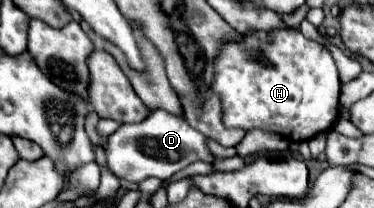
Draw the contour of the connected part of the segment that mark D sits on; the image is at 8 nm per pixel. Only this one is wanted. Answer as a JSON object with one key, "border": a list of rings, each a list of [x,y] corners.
{"border":[[[156,110],[138,124],[122,124],[114,134],[108,136],[104,152],[112,174],[134,184],[140,184],[152,176],[168,180],[172,174],[196,160],[212,162],[212,154],[206,148],[204,134],[194,130],[184,118],[174,116],[166,110]]]}

